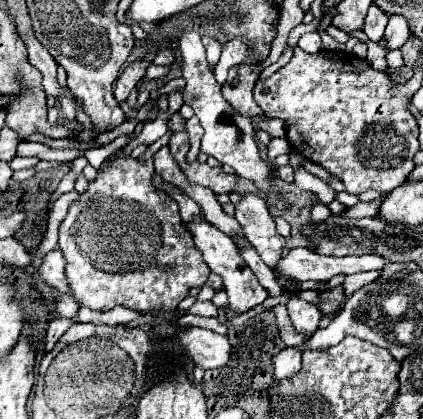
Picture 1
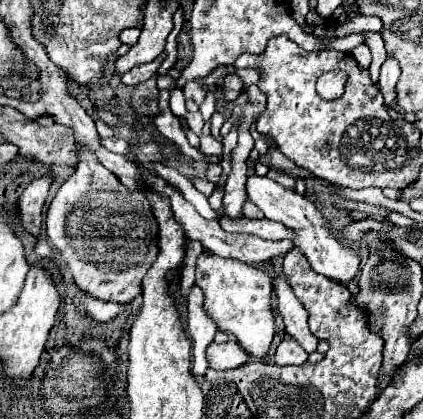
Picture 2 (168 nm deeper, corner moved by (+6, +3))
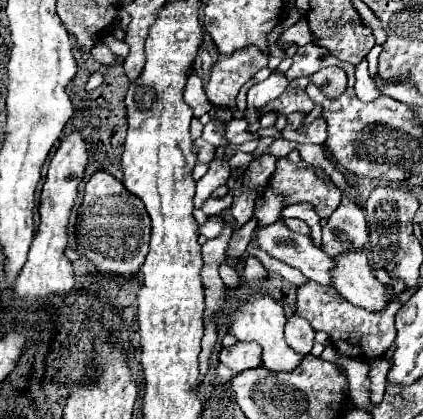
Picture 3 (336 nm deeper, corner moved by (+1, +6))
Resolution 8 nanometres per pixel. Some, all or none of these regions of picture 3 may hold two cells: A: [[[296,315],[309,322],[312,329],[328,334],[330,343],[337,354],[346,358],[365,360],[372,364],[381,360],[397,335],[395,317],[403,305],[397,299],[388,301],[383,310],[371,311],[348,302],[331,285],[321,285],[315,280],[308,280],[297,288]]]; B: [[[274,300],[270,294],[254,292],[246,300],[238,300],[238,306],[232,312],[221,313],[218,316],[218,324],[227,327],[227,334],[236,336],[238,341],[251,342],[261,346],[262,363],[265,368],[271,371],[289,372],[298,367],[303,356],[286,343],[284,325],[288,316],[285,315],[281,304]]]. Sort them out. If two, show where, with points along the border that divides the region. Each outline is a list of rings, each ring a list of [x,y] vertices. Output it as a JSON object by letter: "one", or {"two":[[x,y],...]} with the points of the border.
{"A":"one","B":"one"}

